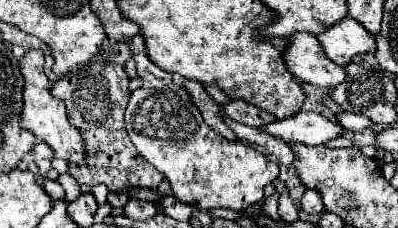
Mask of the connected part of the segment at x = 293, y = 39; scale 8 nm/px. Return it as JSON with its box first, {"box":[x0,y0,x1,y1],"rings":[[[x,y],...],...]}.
{"box":[284,32,344,88],"rings":[[[296,32],[288,38],[288,48],[284,52],[286,68],[300,82],[334,88],[344,80],[344,68],[336,66],[326,58],[318,38],[310,32]]]}

